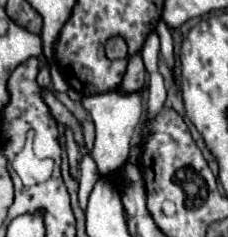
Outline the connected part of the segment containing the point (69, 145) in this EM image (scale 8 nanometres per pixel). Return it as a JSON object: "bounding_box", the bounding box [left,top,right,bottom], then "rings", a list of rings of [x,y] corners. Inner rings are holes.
{"bounding_box":[65,129,81,181],"rings":[[[70,129],[65,130],[66,137],[66,151],[68,154],[69,161],[69,173],[71,173],[71,179],[75,179],[77,181],[77,177],[79,177],[79,173],[77,173],[77,169],[79,169],[79,159],[81,155],[77,148],[77,143],[74,140],[73,133]]]}

